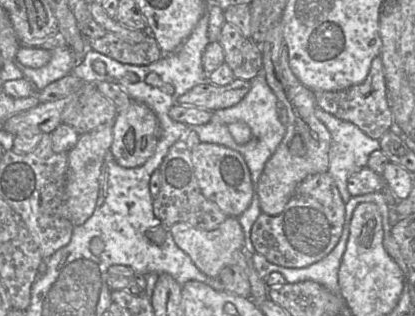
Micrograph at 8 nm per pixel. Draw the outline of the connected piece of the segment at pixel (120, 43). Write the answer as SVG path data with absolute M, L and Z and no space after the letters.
M114 33L86 40L87 50L97 51L123 64L149 65L162 57L162 51L157 41L148 34L138 44L128 43Z

